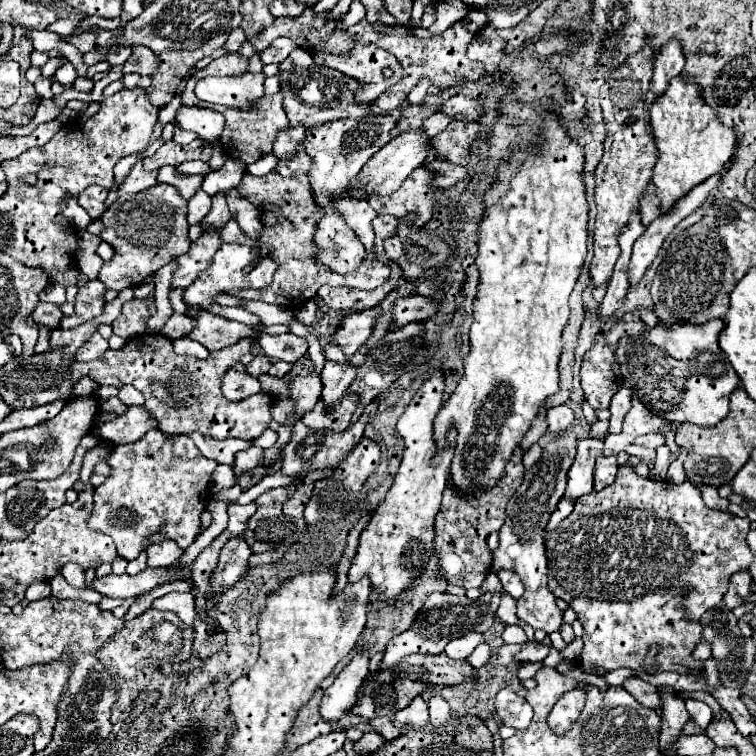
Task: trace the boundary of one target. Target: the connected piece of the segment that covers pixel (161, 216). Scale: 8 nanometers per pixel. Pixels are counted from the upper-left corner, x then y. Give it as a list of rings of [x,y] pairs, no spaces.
[[[156,184],[138,194],[120,196],[102,216],[106,230],[100,238],[114,246],[116,254],[100,270],[100,280],[110,290],[124,290],[140,284],[146,276],[168,264],[174,256],[186,254],[190,248],[188,222],[186,222],[186,200],[180,198],[178,190],[170,184]]]

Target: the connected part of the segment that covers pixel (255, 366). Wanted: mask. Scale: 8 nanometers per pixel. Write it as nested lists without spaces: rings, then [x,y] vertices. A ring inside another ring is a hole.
[[[258,354],[258,356],[254,356],[254,360],[246,366],[246,370],[252,374],[252,376],[262,376],[262,374],[266,374],[268,370],[270,370],[270,366],[272,366],[272,362],[270,362],[270,358],[268,356],[262,356],[262,354]]]

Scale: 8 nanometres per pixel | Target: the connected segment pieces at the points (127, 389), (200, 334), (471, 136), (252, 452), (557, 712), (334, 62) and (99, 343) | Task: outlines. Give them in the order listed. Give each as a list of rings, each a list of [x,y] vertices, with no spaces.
[[[122,386],[118,398],[120,398],[126,406],[142,406],[142,404],[144,404],[144,396],[142,396],[138,390],[134,390],[132,386]]]
[[[200,310],[198,316],[194,318],[194,322],[196,322],[196,326],[188,334],[188,338],[204,344],[210,352],[212,350],[218,352],[226,346],[232,346],[242,338],[254,338],[254,332],[252,332],[250,326],[214,316],[206,310]]]
[[[452,122],[444,132],[432,138],[432,146],[436,148],[440,158],[446,158],[454,164],[468,166],[470,164],[470,146],[478,138],[480,122]]]
[[[251,446],[248,450],[238,452],[236,454],[233,471],[241,474],[244,470],[247,471],[249,468],[254,468],[261,462],[263,452],[264,449],[257,446]]]
[[[582,682],[582,686],[568,690],[554,704],[552,712],[548,714],[548,724],[554,730],[554,734],[566,734],[574,726],[574,722],[578,720],[578,716],[582,714],[582,708],[586,704],[586,686],[588,684]]]
[[[358,42],[352,48],[354,48],[354,52],[346,52],[346,56],[336,56],[336,54],[330,54],[330,52],[328,54],[318,52],[318,54],[314,54],[314,62],[322,64],[322,66],[328,66],[328,68],[336,68],[336,70],[344,72],[346,76],[352,76],[352,78],[368,84],[366,88],[362,88],[356,94],[358,102],[372,102],[382,92],[386,92],[390,86],[398,84],[398,80],[402,80],[404,72],[402,72],[400,62],[390,52],[386,52],[384,48],[378,48],[376,44],[358,44]]]
[[[94,332],[92,338],[82,348],[78,348],[78,352],[74,354],[74,360],[96,360],[106,350],[108,350],[108,342],[98,332]]]

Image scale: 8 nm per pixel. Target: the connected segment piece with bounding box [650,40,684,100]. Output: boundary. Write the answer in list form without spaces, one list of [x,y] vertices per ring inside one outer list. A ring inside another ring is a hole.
[[[670,40],[662,52],[656,56],[654,60],[654,74],[652,74],[652,82],[650,82],[650,98],[656,100],[656,96],[660,96],[672,78],[676,78],[684,68],[684,54],[680,48],[678,40]]]

